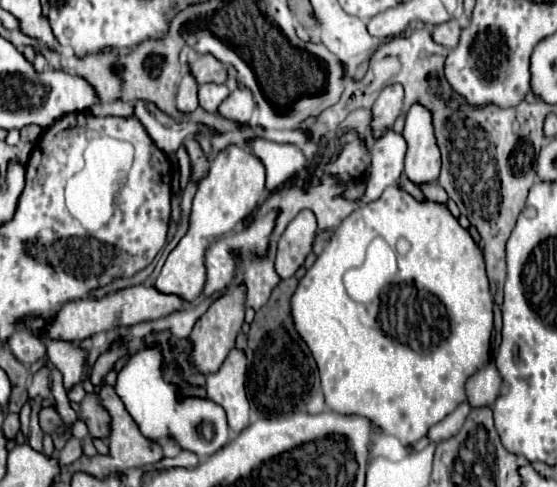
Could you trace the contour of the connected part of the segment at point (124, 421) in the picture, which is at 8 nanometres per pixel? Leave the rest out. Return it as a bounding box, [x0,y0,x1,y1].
[99,385,163,469]

